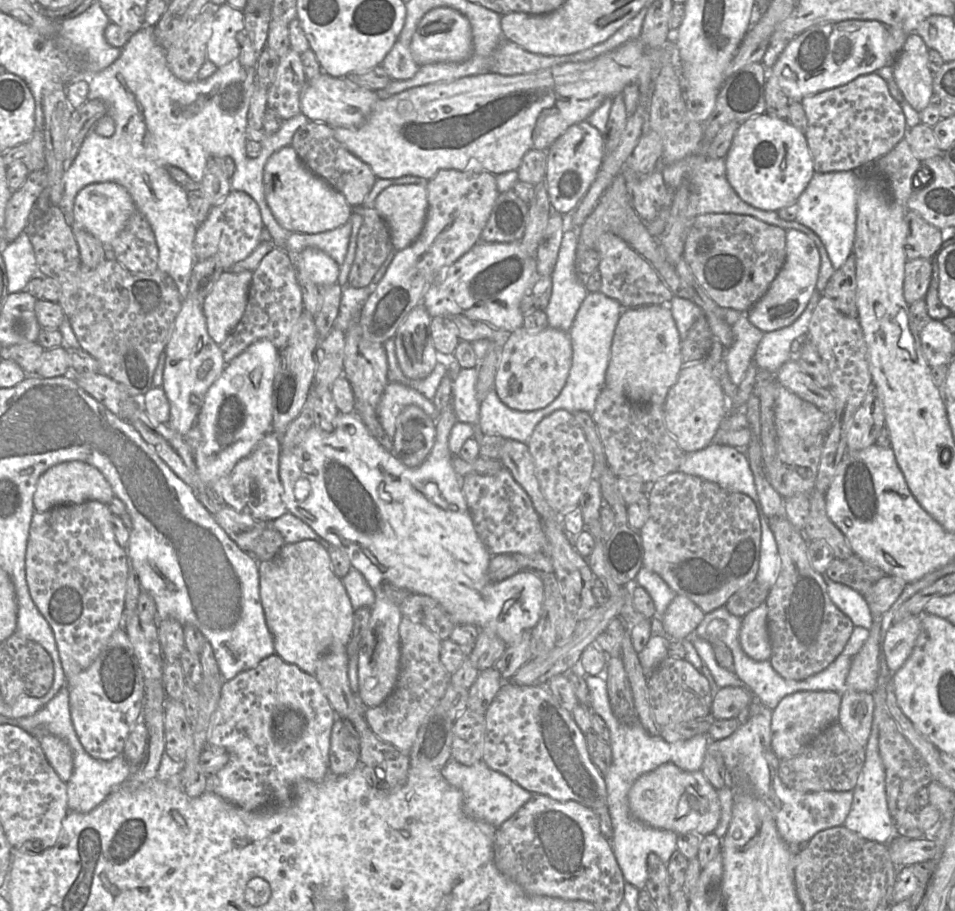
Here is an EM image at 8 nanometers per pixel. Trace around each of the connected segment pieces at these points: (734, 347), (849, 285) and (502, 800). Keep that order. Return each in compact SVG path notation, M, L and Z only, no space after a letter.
M743 313L731 326L733 342L724 353L724 359L730 380L738 386L751 364L764 332L753 325L748 313Z
M850 254L846 262L835 270L823 295L829 297L843 314L858 318L856 256Z
M449 759L441 770L444 779L462 794L462 807L466 816L482 821L496 828L514 815L533 794L522 788L506 775L492 770L483 760L465 766Z

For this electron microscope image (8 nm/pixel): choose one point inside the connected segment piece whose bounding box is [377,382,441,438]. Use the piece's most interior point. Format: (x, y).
(396, 397)

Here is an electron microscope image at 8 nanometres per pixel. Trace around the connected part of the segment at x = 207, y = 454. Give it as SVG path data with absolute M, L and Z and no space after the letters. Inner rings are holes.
M262 339L254 342L227 363L220 377L205 394L196 422L202 436L202 443L194 450L197 471L205 484L212 486L220 478L229 475L234 466L248 457L263 437L272 431L273 385L278 356L279 349L271 341Z

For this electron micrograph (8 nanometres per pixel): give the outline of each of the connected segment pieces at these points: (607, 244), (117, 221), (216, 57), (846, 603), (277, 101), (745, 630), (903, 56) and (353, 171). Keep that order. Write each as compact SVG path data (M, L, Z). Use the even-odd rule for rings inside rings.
M607 232L598 238L597 246L601 255L598 267L602 278L600 291L619 301L624 309L655 304L669 305L674 291L659 271L626 241Z
M111 181L92 183L82 188L75 198L73 225L92 234L104 246L111 246L111 243L124 229L127 221L135 211L134 201L122 185Z
M228 3L218 6L207 45L207 58L218 68L239 58L241 45L237 35L243 32L244 27L243 11Z
M826 573L822 575L832 602L852 620L855 626L871 629L873 620L865 598L853 588L832 580Z
M290 49L280 59L276 77L268 89L268 108L284 120L301 112L301 94L307 83L301 55Z
M766 602L742 617L739 641L745 654L753 660L769 660L772 648L768 631Z
M912 32L893 63L894 78L906 101L922 112L934 99L934 74L929 67L929 48Z
M310 120L297 129L291 144L303 163L341 191L352 207L358 207L364 203L377 176L369 164L336 139L334 127L324 122Z

